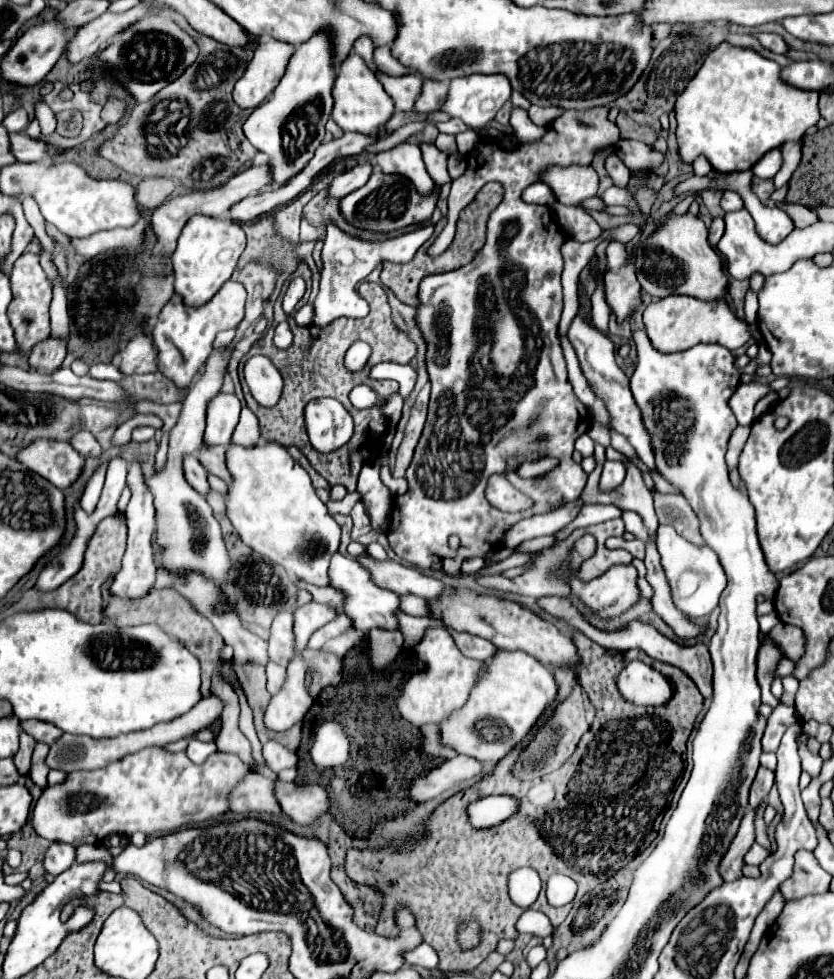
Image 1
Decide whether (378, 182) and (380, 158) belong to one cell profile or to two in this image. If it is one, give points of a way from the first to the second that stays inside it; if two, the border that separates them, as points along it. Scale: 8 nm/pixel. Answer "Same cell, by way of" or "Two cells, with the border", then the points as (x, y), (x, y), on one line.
Two cells, with the border (375, 167), (381, 168), (385, 173), (388, 174), (396, 173), (398, 174), (398, 176), (408, 177), (414, 183), (414, 188), (417, 189)

